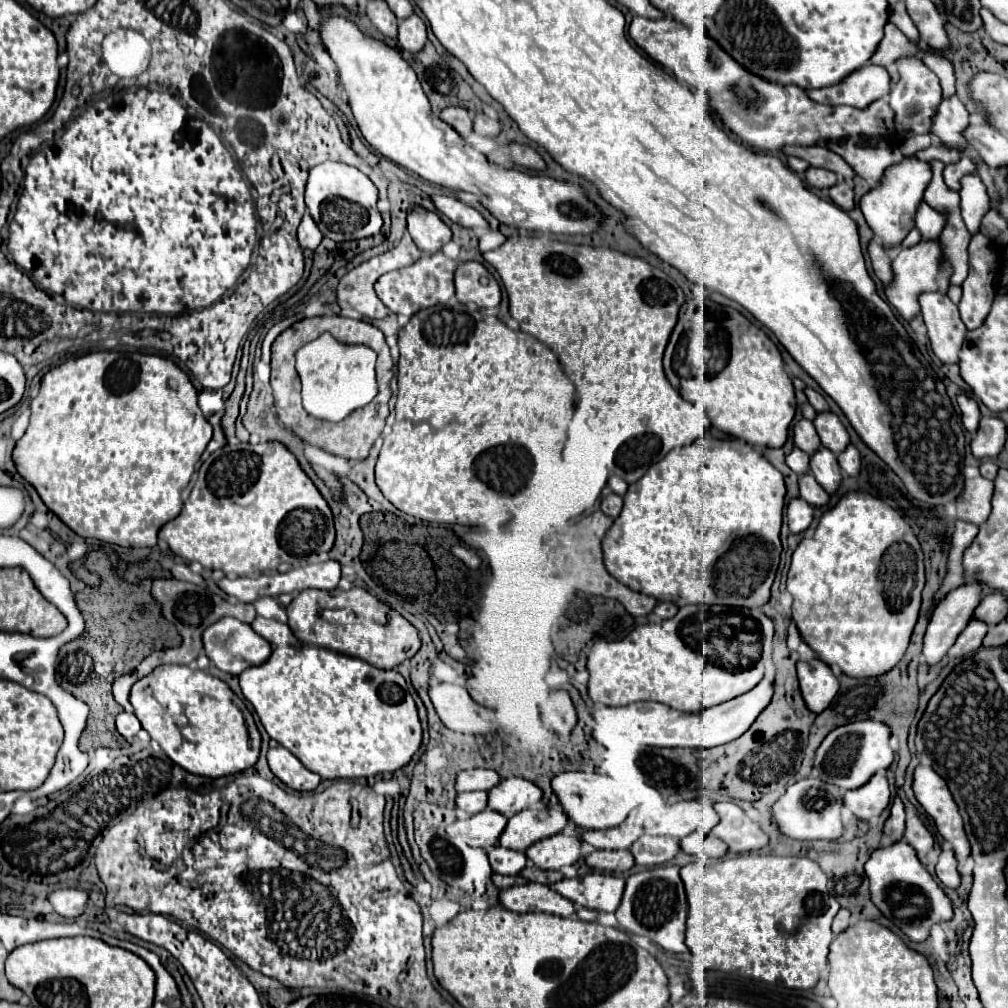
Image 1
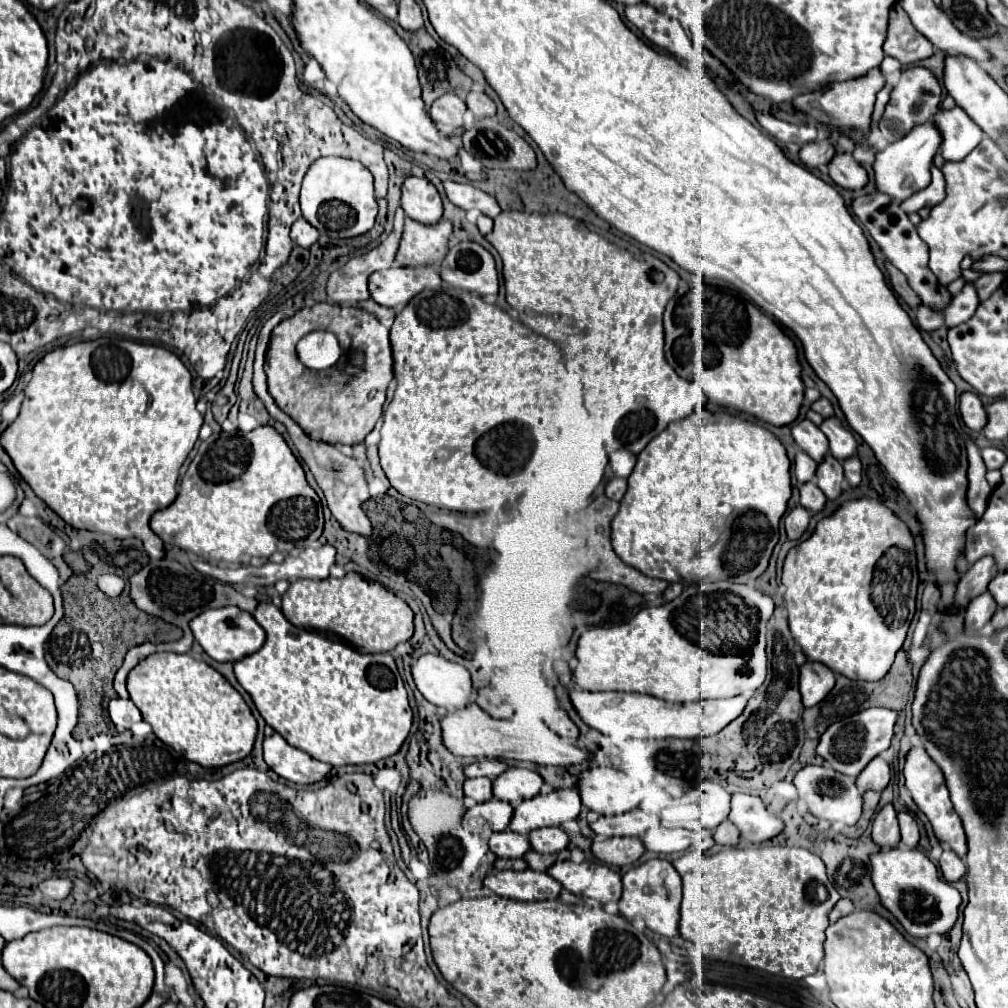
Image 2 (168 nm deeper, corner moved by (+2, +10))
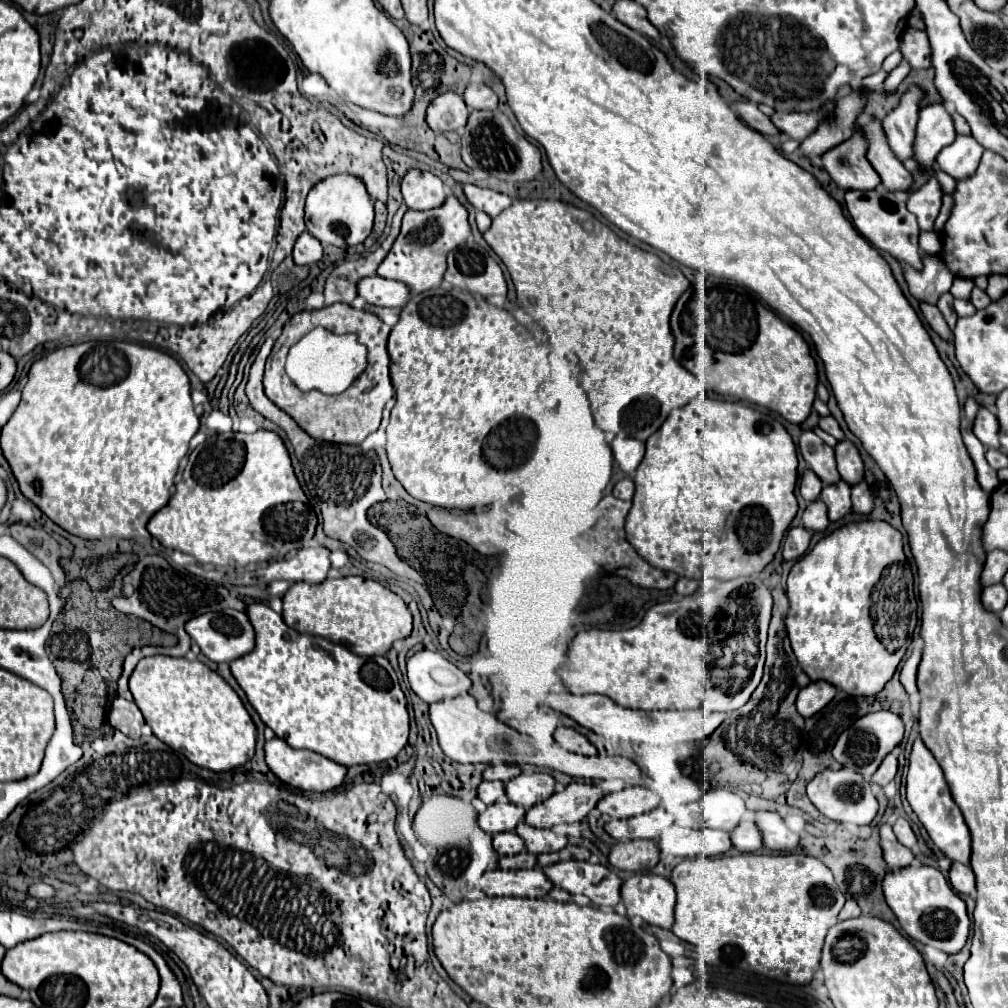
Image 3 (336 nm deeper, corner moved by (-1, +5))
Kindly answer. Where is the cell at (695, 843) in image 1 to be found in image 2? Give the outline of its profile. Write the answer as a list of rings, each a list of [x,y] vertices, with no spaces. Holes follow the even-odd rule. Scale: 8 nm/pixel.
[[[725,820],[721,826],[715,828],[713,838],[715,838],[717,844],[723,844],[723,846],[735,846],[735,844],[739,842],[739,830],[737,830],[737,826],[733,826],[729,820]]]

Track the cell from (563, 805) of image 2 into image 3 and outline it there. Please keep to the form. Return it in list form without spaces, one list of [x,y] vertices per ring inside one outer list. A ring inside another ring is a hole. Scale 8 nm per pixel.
[[[570,783],[566,789],[556,791],[546,801],[528,809],[524,821],[538,829],[552,829],[558,823],[576,823],[588,815],[600,797],[602,791],[594,785]]]

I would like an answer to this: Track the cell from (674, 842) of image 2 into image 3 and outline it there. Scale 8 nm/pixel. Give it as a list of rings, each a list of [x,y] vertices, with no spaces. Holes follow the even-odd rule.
[[[666,829],[656,841],[660,853],[674,857],[696,857],[696,855],[718,855],[732,847],[730,833],[714,831],[714,829]],[[674,837],[690,837],[690,843],[674,843]]]

